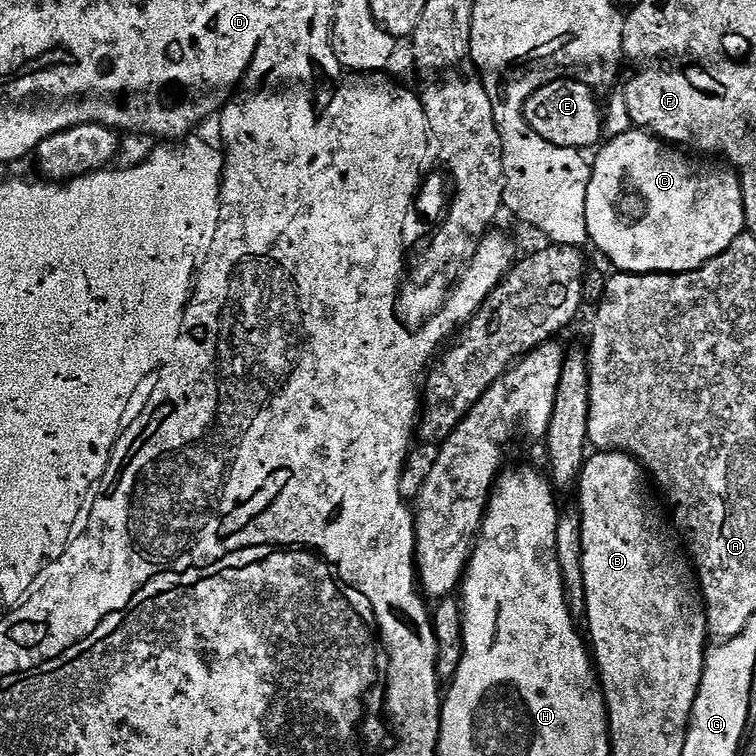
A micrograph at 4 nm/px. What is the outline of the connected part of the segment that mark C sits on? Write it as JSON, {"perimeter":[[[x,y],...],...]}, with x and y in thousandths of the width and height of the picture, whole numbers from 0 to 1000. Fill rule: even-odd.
{"perimeter":[[[820,172],[811,180],[815,181],[804,192],[800,189],[787,202],[788,212],[786,206],[782,213],[775,296],[779,319],[788,321],[790,331],[811,349],[815,360],[917,360],[950,341],[985,306],[984,253],[972,226],[956,216],[935,217],[931,213],[935,210],[906,204],[861,175]]]}

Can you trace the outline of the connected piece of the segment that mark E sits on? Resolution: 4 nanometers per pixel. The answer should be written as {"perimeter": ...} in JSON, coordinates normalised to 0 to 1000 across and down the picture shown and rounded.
{"perimeter":[[[734,106],[701,128],[693,142],[693,155],[712,179],[734,185],[735,192],[754,193],[761,198],[787,197],[795,189],[796,176],[796,138],[788,134],[788,127],[790,123],[769,106]]]}

